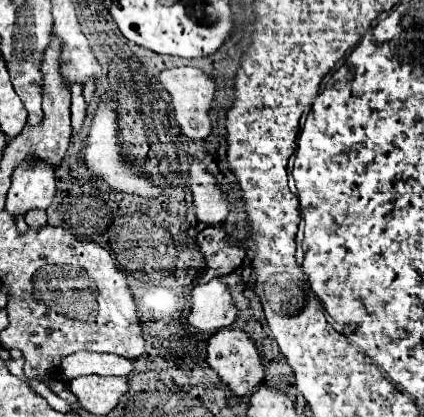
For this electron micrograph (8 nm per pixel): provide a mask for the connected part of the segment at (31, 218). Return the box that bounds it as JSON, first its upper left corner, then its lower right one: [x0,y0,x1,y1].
[24,209,47,225]

